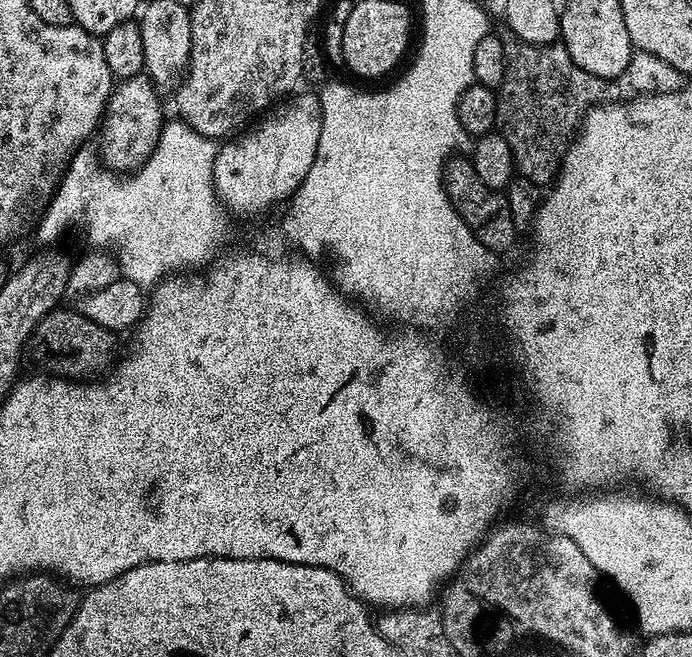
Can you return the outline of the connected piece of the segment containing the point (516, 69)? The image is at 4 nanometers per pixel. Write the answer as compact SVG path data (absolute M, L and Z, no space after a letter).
M512 38L504 45L506 50L506 78L500 83L496 92L496 128L502 138L506 138L506 146L512 151L512 161L516 164L516 172L525 176L530 182L548 186L556 179L560 171L560 163L564 160L573 139L582 123L582 117L589 108L611 101L616 92L616 84L611 80L603 80L582 70L570 58L570 54L559 43L528 44L524 40Z

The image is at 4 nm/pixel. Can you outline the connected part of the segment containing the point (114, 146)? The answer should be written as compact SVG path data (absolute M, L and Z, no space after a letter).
M146 74L119 81L112 89L112 97L104 108L104 119L98 129L100 148L98 154L101 163L109 171L128 174L148 160L158 146L160 132L166 123L164 104L160 101L161 93L152 79Z

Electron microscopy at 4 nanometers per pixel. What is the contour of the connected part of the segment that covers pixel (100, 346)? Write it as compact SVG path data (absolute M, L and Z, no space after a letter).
M60 306L37 321L36 328L28 336L26 356L40 367L37 369L41 373L84 382L107 373L113 367L117 355L116 340L117 333L111 332L109 328L98 326L98 322L90 322L90 318L78 310L72 309L71 312Z

